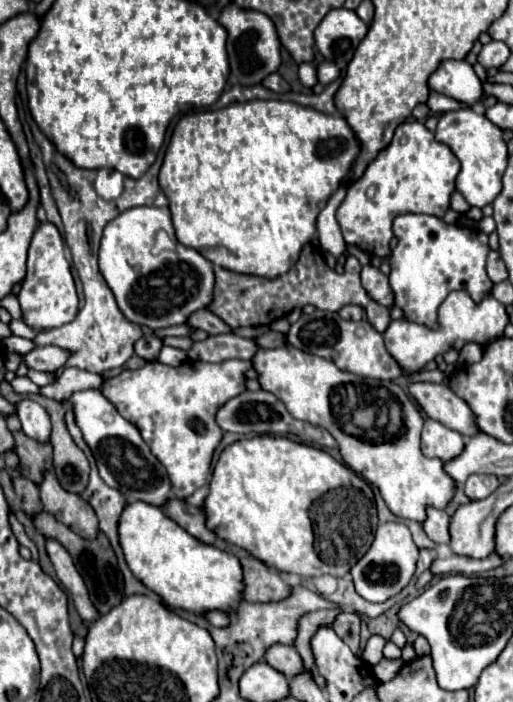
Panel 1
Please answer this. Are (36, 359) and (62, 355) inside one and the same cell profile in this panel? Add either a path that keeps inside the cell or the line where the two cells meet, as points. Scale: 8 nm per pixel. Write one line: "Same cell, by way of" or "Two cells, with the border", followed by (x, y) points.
Same cell, by way of (49, 355)

